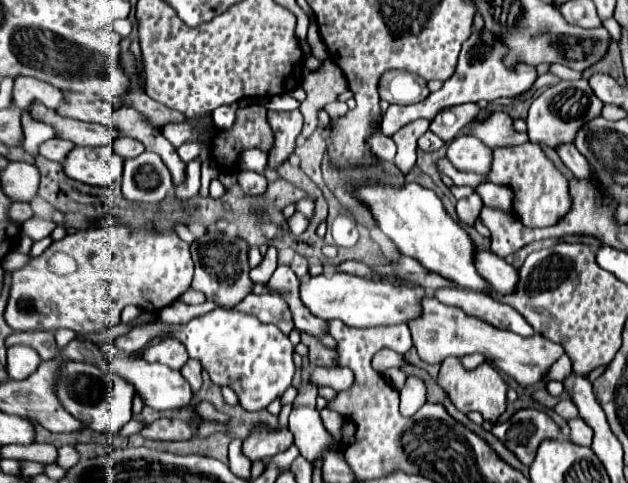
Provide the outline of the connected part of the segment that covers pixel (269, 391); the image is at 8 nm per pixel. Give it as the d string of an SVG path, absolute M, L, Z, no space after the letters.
M217 308L189 320L187 324L145 324L131 328L125 336L117 338L117 342L121 350L143 350L151 340L167 336L179 340L187 348L189 358L201 362L213 384L231 388L239 396L239 404L249 412L267 408L293 382L295 348L289 342L289 336L285 336L277 326L263 324L257 318L237 310Z

